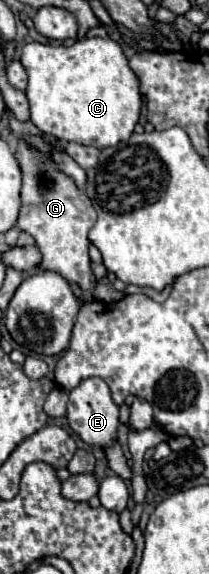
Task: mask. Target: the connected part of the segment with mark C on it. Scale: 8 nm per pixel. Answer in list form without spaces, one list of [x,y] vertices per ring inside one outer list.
[[[86,38],[74,42],[72,46],[30,42],[22,48],[20,62],[28,74],[26,96],[30,102],[30,118],[44,134],[52,134],[62,142],[78,142],[96,148],[106,148],[128,140],[134,132],[142,106],[138,78],[130,70],[122,48],[112,38]]]

